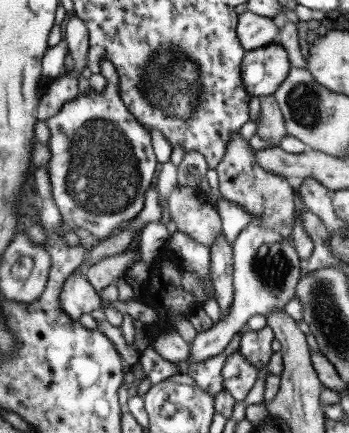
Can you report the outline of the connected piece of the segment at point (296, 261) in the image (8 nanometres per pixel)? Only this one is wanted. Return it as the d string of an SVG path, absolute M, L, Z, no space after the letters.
M262 223L248 224L234 238L231 257L234 259L231 312L224 316L222 321L214 322L208 331L196 334L186 351L188 360L174 362L178 374L184 374L190 364L204 362L222 353L228 342L238 334L238 330L247 324L252 316L268 316L272 310L282 310L284 305L294 298L295 285L299 280L300 259L293 244L277 231L267 228Z

